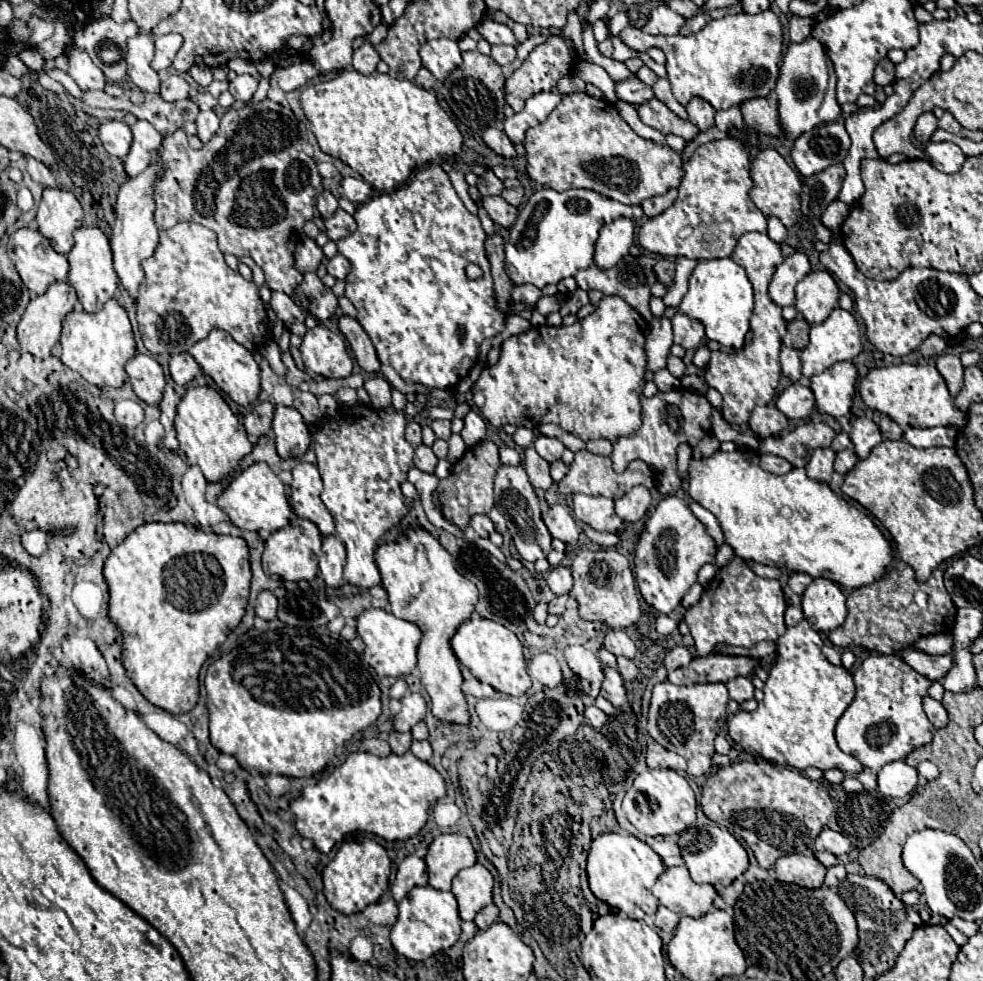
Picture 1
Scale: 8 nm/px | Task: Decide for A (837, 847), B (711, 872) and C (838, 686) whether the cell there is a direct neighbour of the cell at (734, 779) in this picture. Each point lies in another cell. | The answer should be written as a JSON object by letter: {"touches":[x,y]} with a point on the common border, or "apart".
{"A":{"touches":[817,836]},"B":{"touches":[726,828]},"C":{"touches":[780,764]}}

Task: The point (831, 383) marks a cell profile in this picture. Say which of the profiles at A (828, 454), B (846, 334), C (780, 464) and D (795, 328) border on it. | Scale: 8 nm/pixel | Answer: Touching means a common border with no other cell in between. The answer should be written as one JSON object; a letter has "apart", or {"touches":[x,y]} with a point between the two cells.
{"A":"apart","B":{"touches":[828,367]},"C":"apart","D":"apart"}

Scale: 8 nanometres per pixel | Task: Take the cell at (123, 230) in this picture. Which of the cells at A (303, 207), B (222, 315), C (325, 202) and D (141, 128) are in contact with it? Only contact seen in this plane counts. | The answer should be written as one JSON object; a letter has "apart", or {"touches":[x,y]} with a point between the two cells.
{"A":{"touches":[152,194]},"B":{"touches":[142,265]},"C":"apart","D":{"touches":[143,170]}}

